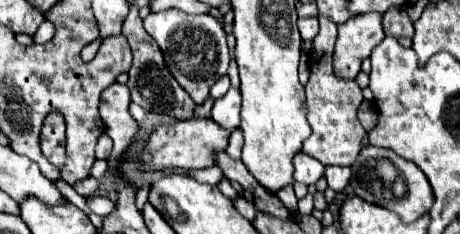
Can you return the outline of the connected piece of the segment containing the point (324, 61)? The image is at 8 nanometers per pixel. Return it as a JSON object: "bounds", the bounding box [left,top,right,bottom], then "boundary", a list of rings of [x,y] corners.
{"bounds":[303,17,365,165],"boundary":[[[319,17],[321,31],[315,37],[313,51],[309,53],[309,81],[305,85],[305,95],[307,95],[307,121],[313,129],[313,133],[305,139],[303,143],[303,153],[311,155],[313,159],[321,161],[323,165],[351,165],[359,151],[361,151],[361,141],[365,137],[365,129],[361,127],[357,119],[357,109],[363,101],[361,87],[351,81],[351,79],[339,79],[333,73],[333,45],[337,39],[337,25],[329,21],[327,17]]]}

